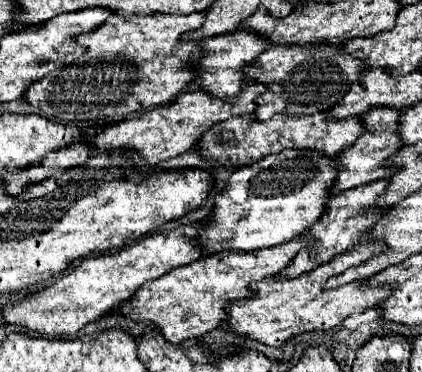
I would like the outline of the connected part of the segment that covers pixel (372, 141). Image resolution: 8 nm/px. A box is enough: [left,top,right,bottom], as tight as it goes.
[332,108,402,192]

